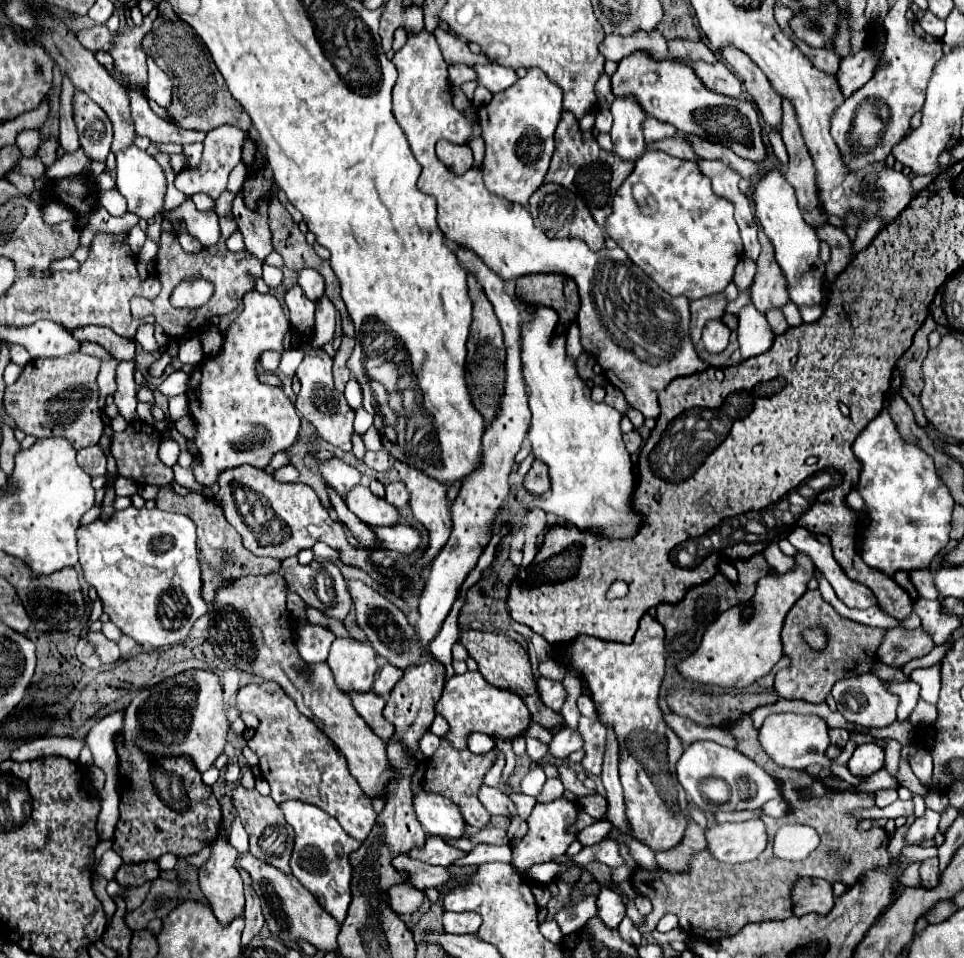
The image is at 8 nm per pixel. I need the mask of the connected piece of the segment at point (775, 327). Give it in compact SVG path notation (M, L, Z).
M770 309L766 313L766 319L768 319L768 325L770 325L774 335L780 335L780 333L784 333L788 329L788 323L786 323L786 319L784 319L780 309Z

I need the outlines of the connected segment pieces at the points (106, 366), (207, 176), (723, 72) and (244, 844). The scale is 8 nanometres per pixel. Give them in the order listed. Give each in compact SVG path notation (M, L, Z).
M102 361L102 377L98 377L98 387L100 387L100 409L104 407L106 395L114 393L114 369L116 361Z
M220 125L212 131L206 133L204 139L204 153L202 153L202 161L200 167L190 171L182 171L176 175L176 189L182 191L186 195L186 189L196 189L196 193L206 193L208 197L216 199L222 191L226 191L226 179L230 175L230 171L238 165L238 161L242 159L242 143L244 143L244 131L236 129L232 125Z
M696 61L696 65L692 63L690 65L696 75L702 79L702 83L712 89L712 91L718 91L722 95L730 95L730 97L738 97L740 91L742 91L741 83L738 81L738 77L722 63L704 63L704 61Z
M234 817L232 827L230 827L230 843L232 843L238 851L246 851L246 849L248 849L248 833L246 833L246 829L242 827L242 823L240 823L238 817Z

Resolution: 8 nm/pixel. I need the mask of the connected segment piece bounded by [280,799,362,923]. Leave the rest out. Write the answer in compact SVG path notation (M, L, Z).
M284 801L282 805L286 821L294 827L296 831L296 841L294 841L294 853L290 859L292 875L318 899L318 903L338 921L342 923L348 911L348 905L352 901L352 863L348 861L348 855L360 849L362 843L356 839L348 839L340 823L324 813L320 807L302 803L302 801Z

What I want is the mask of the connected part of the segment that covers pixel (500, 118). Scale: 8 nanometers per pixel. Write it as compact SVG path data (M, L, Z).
M528 69L524 79L518 79L516 85L496 93L492 101L480 109L480 123L482 123L482 137L486 141L486 157L482 163L482 173L484 173L484 185L486 189L496 195L504 197L512 203L526 205L530 195L544 183L550 157L554 151L554 131L560 123L562 117L562 89L548 81L540 69Z

